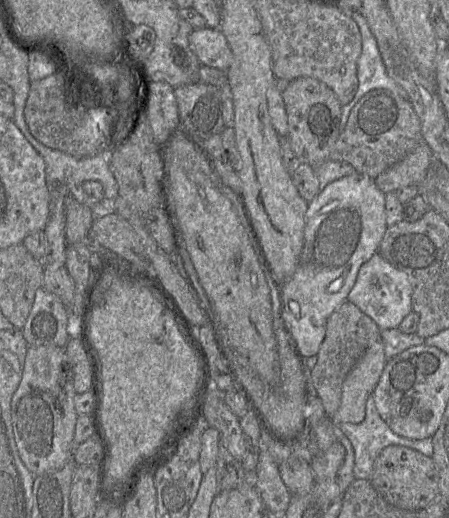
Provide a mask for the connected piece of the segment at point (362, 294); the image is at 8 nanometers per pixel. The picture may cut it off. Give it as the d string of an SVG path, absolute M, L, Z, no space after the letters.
M376 252L358 271L347 301L369 316L380 330L398 328L412 309L412 286L408 276Z

